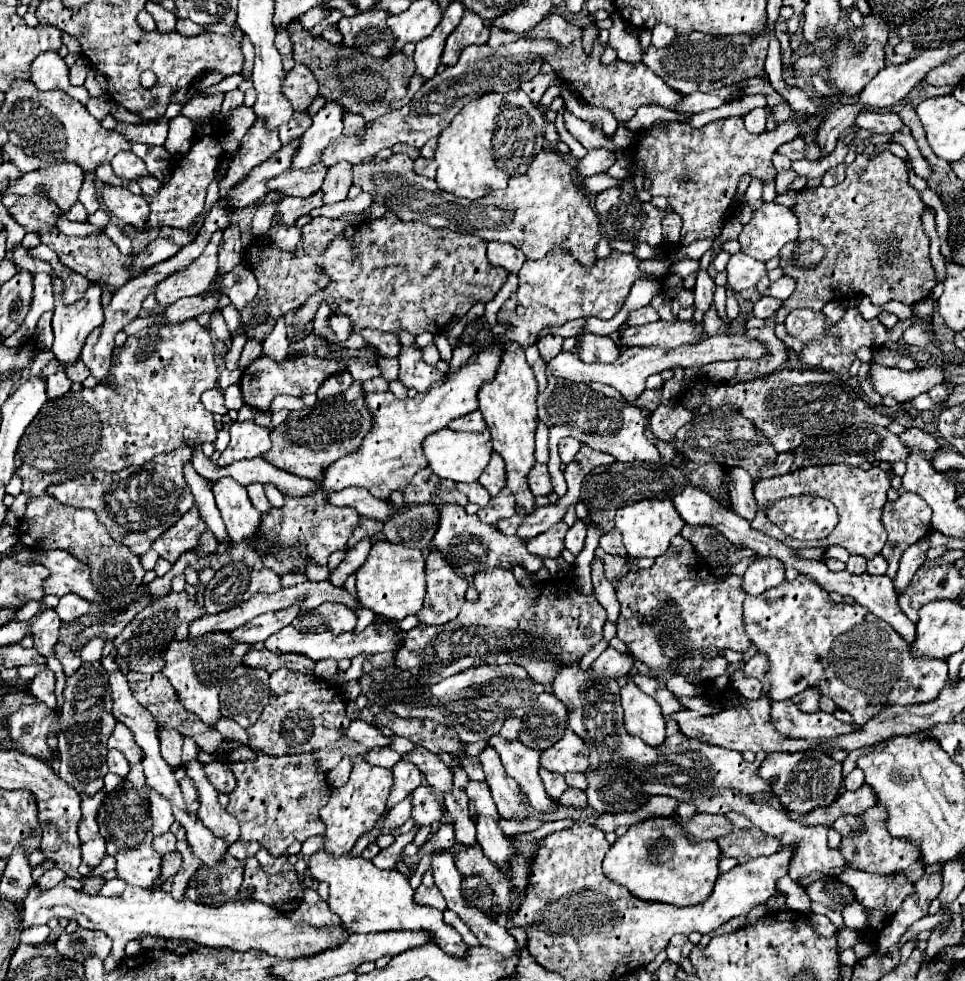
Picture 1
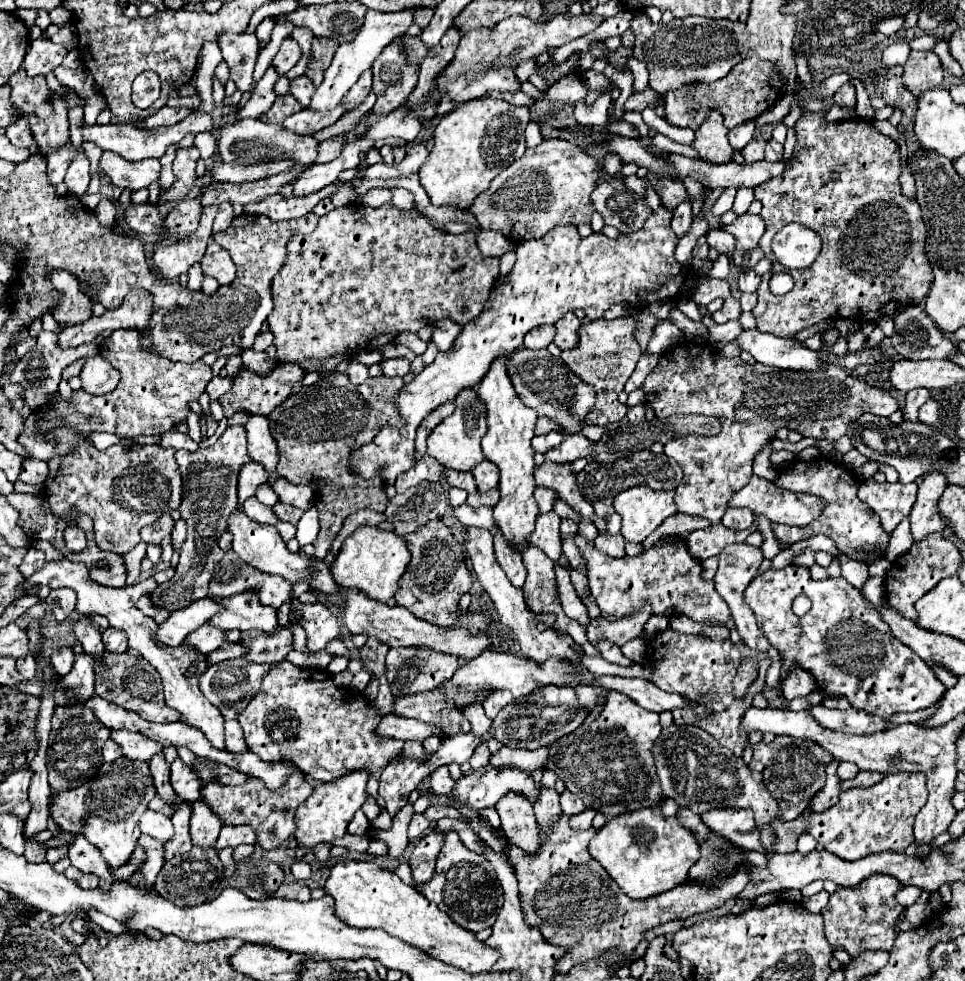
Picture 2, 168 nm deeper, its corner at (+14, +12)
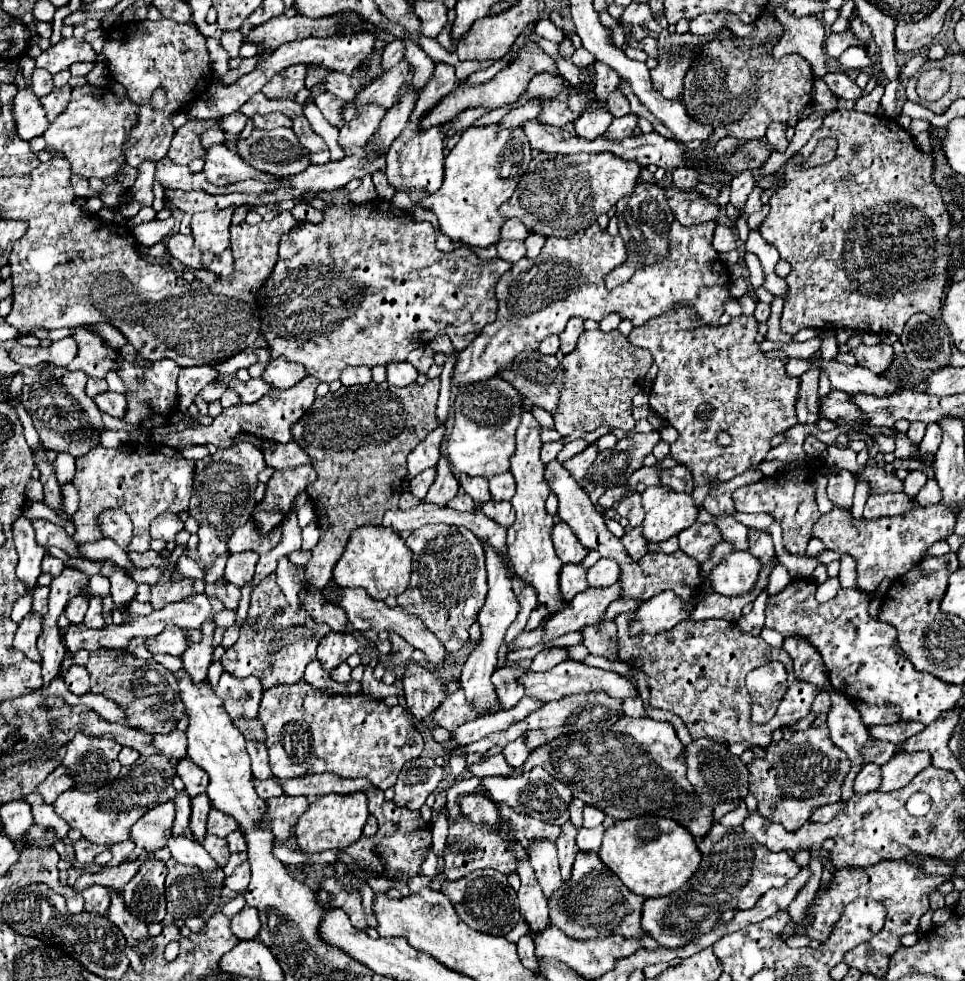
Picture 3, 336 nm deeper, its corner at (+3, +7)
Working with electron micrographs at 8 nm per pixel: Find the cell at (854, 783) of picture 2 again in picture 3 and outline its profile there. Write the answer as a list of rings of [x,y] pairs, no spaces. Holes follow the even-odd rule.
[[[899,753],[883,769],[883,783],[879,791],[893,791],[905,787],[917,773],[931,765],[931,753]]]

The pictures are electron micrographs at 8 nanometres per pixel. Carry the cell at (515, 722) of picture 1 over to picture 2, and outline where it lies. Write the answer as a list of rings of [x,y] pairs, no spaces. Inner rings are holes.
[[[498,690],[498,692],[494,692],[494,694],[490,694],[486,700],[484,700],[484,710],[486,710],[486,716],[488,718],[494,718],[494,716],[498,716],[498,712],[508,704],[512,700],[512,696],[510,696],[510,692],[502,692],[502,690]]]

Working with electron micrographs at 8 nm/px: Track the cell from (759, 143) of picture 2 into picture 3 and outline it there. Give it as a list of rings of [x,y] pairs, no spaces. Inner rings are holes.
[[[743,171],[739,173],[739,177],[733,177],[731,181],[731,205],[735,205],[741,213],[739,217],[745,213],[745,203],[747,203],[747,197],[749,193],[753,191],[755,183],[753,183],[753,173],[749,171]]]

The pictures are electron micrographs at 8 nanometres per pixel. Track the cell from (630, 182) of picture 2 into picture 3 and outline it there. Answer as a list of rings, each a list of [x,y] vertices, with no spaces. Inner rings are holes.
[[[671,187],[665,195],[675,213],[675,219],[685,227],[699,225],[705,221],[717,221],[721,215],[721,207],[711,203],[703,193],[681,191],[677,187]]]

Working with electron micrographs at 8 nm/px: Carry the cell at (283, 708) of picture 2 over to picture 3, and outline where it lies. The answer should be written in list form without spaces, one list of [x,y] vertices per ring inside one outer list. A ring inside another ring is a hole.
[[[307,681],[295,685],[275,685],[263,693],[257,719],[265,725],[267,741],[265,747],[271,757],[271,771],[277,779],[305,777],[313,773],[335,773],[345,779],[365,777],[379,789],[389,789],[395,785],[401,767],[417,759],[423,751],[423,735],[407,717],[409,711],[401,705],[389,707],[383,701],[373,701],[369,695],[335,695],[329,697],[315,691]]]

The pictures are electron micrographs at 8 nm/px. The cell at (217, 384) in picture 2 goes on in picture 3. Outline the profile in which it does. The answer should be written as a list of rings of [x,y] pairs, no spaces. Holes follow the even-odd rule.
[[[231,379],[229,381],[229,387],[231,389],[235,389],[239,395],[241,395],[241,399],[243,399],[243,403],[255,403],[255,401],[259,401],[265,393],[269,393],[271,391],[271,385],[267,383],[267,381],[263,381],[263,379],[249,379],[249,381],[237,381],[237,379]]]

